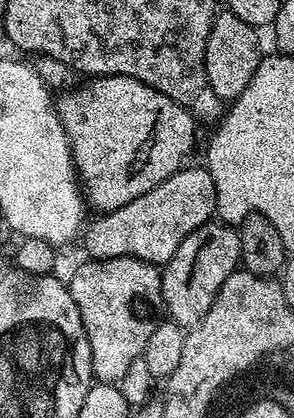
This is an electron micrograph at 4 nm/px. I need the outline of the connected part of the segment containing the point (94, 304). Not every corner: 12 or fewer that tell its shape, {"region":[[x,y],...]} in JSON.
{"region":[[89,259],[69,288],[96,382],[143,356],[160,266]]}

